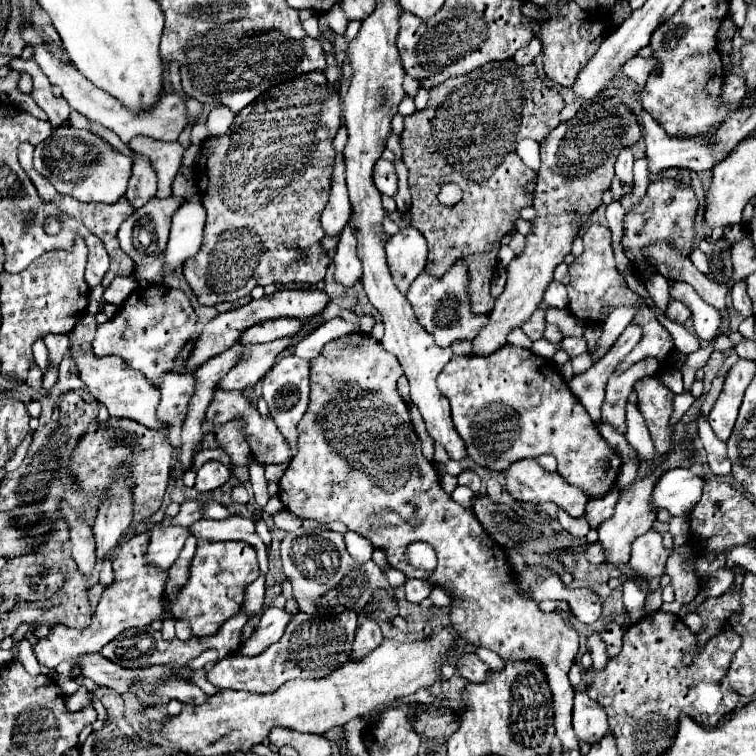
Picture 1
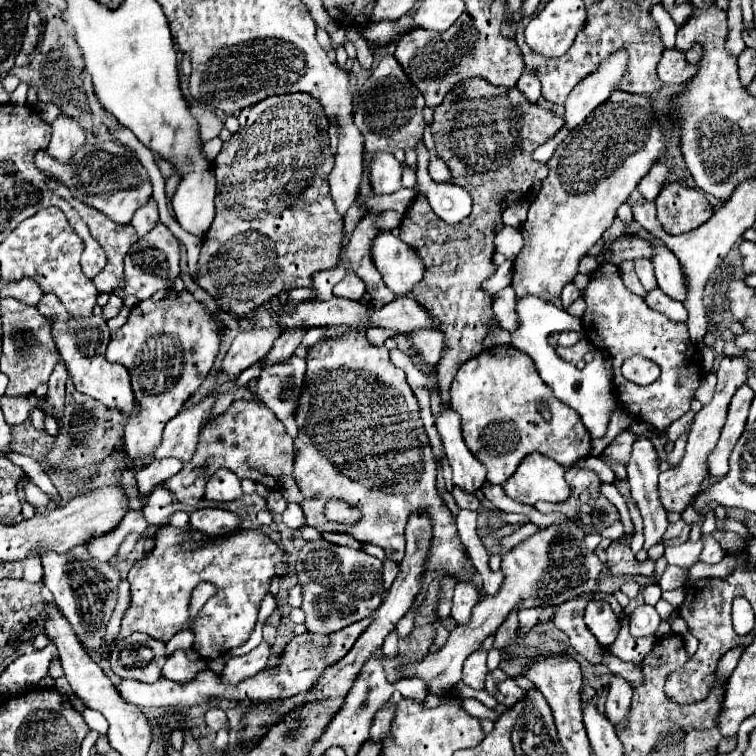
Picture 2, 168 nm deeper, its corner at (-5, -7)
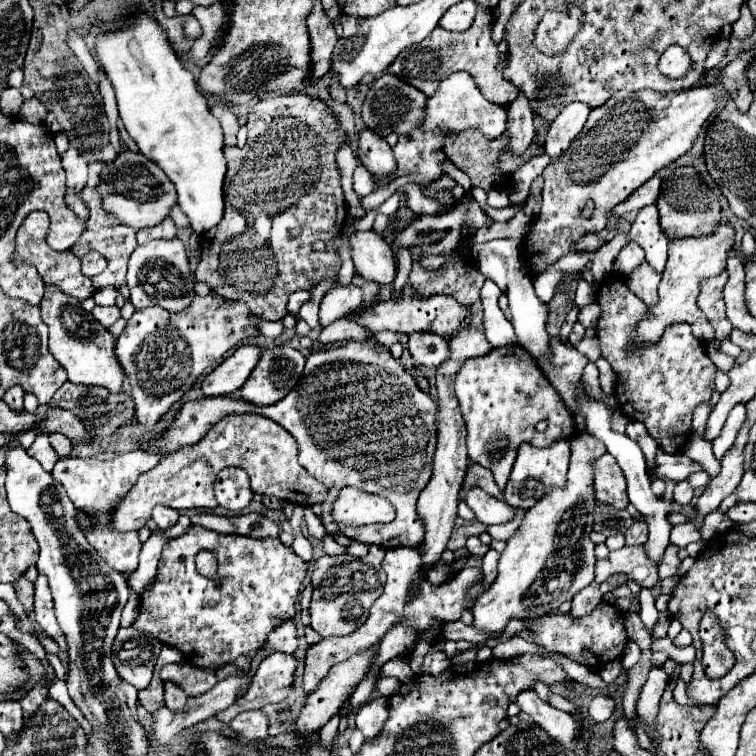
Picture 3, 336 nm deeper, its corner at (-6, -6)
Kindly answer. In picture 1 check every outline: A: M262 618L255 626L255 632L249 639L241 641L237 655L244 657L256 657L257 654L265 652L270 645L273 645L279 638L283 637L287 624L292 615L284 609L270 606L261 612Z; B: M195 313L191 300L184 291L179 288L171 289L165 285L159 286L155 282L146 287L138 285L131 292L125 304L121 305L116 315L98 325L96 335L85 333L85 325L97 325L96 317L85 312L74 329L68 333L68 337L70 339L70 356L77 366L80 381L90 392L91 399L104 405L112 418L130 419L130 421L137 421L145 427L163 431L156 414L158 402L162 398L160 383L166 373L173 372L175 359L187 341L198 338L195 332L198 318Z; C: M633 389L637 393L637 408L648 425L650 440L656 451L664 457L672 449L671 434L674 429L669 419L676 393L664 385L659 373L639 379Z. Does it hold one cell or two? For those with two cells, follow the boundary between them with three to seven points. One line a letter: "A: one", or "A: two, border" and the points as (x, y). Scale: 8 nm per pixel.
A: one
B: two, border (95, 335), (92, 348), (98, 356), (117, 355), (152, 384), (159, 386)
C: one

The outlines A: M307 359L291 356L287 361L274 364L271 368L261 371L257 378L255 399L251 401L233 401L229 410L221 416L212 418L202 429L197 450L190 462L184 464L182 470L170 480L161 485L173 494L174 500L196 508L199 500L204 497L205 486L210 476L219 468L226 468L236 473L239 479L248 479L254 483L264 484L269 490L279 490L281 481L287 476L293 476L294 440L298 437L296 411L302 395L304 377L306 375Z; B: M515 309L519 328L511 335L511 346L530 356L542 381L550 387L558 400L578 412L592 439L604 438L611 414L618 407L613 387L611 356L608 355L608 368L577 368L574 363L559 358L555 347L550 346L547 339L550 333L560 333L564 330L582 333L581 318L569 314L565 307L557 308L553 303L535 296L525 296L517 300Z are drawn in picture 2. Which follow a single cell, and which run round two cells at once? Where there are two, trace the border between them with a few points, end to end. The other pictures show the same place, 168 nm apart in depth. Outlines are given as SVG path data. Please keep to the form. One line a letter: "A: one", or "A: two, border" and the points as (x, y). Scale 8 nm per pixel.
A: two, border (255, 399), (261, 401), (279, 419), (285, 432), (293, 440)
B: one

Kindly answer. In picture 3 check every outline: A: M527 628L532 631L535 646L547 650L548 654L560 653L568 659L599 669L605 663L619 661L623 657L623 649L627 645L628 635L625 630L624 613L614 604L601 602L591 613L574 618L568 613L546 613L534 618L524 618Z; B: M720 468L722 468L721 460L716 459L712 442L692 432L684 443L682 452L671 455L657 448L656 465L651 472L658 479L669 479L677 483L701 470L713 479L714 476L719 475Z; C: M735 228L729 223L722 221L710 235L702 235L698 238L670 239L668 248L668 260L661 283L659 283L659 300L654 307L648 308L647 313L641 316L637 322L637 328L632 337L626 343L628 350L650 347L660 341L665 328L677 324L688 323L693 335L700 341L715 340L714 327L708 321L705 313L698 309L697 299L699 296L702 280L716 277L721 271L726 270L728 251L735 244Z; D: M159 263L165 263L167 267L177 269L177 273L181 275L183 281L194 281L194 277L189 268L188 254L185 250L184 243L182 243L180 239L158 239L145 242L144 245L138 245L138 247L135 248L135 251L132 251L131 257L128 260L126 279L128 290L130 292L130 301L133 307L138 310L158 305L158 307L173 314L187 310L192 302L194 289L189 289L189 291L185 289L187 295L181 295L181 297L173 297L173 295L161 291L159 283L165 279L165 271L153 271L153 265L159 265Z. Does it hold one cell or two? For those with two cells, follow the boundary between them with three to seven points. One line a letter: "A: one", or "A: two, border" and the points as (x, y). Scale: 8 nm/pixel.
A: one
B: two, border (682, 453), (696, 462), (702, 469)
C: one
D: one

